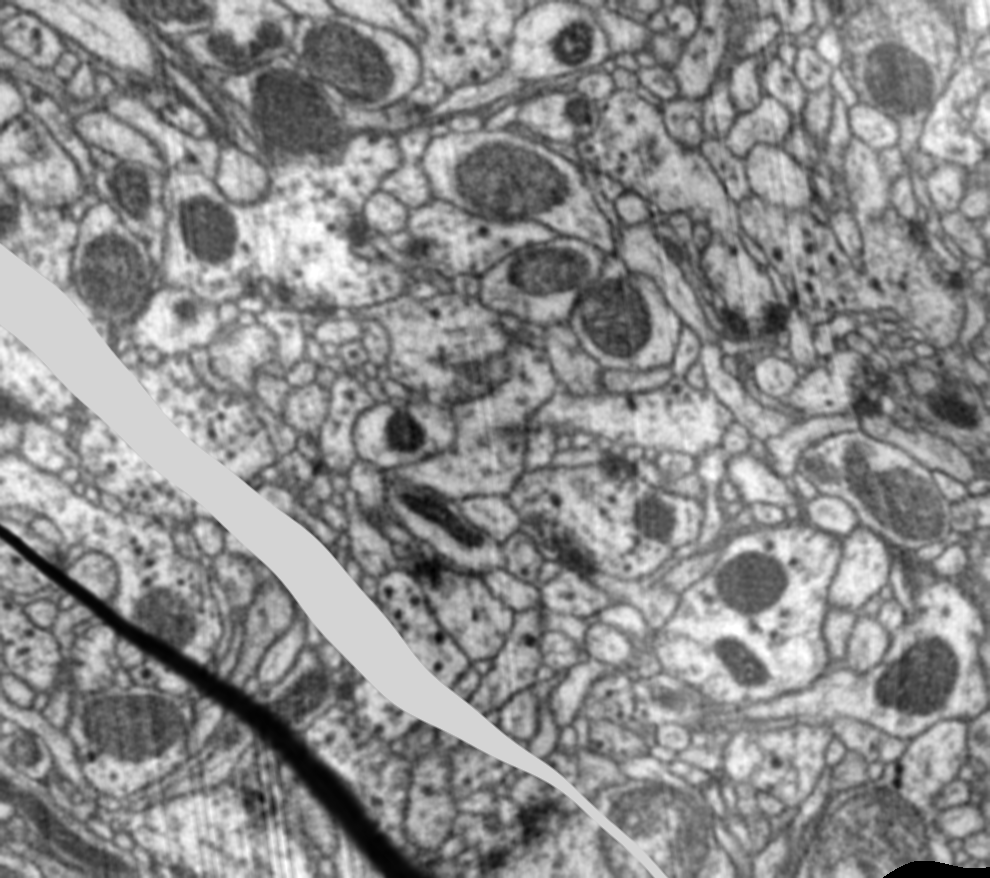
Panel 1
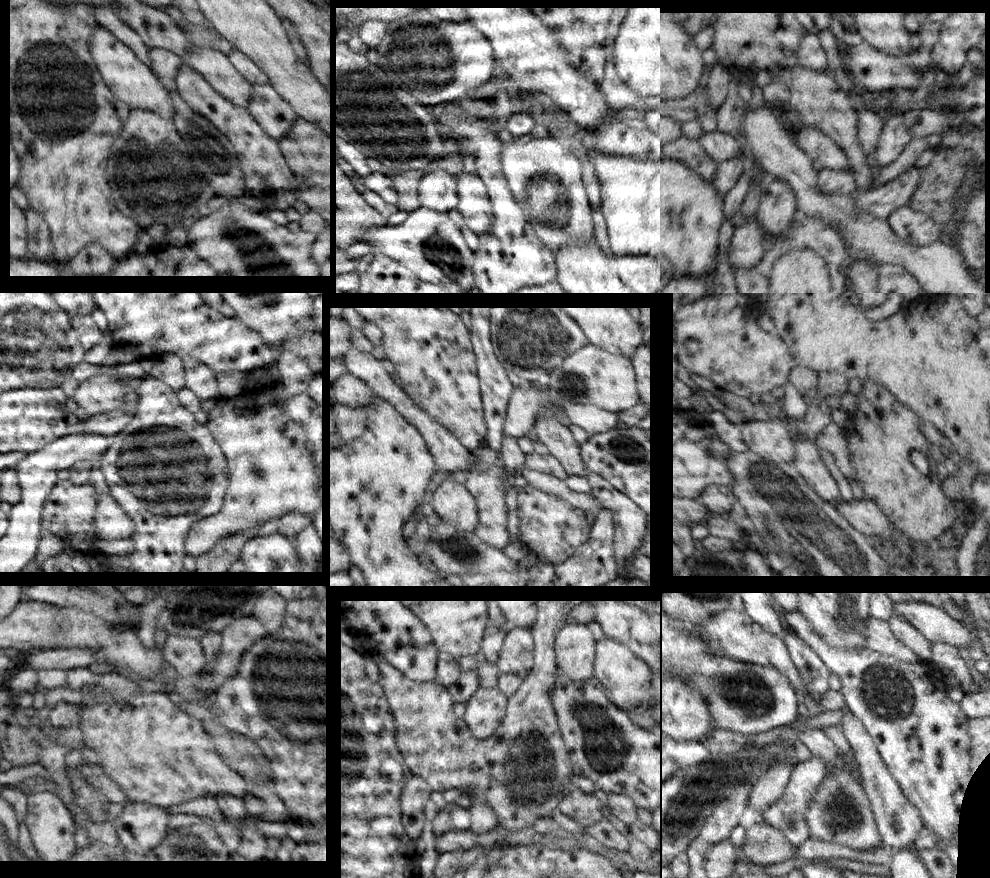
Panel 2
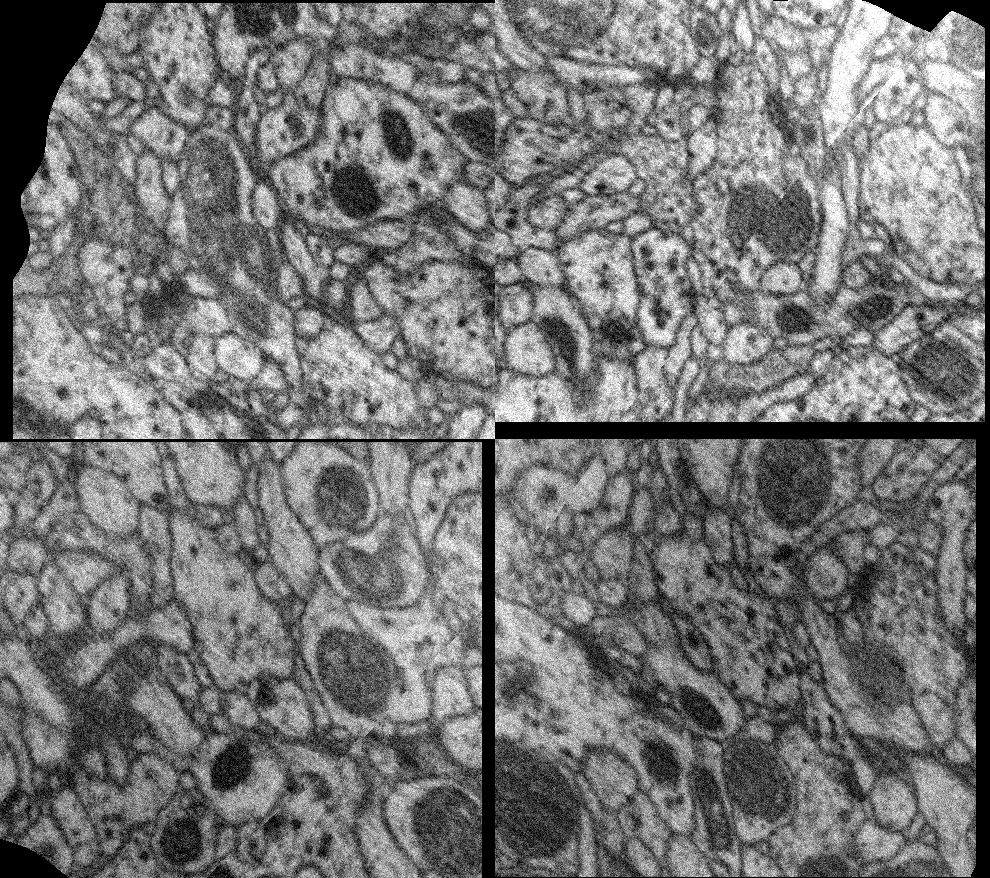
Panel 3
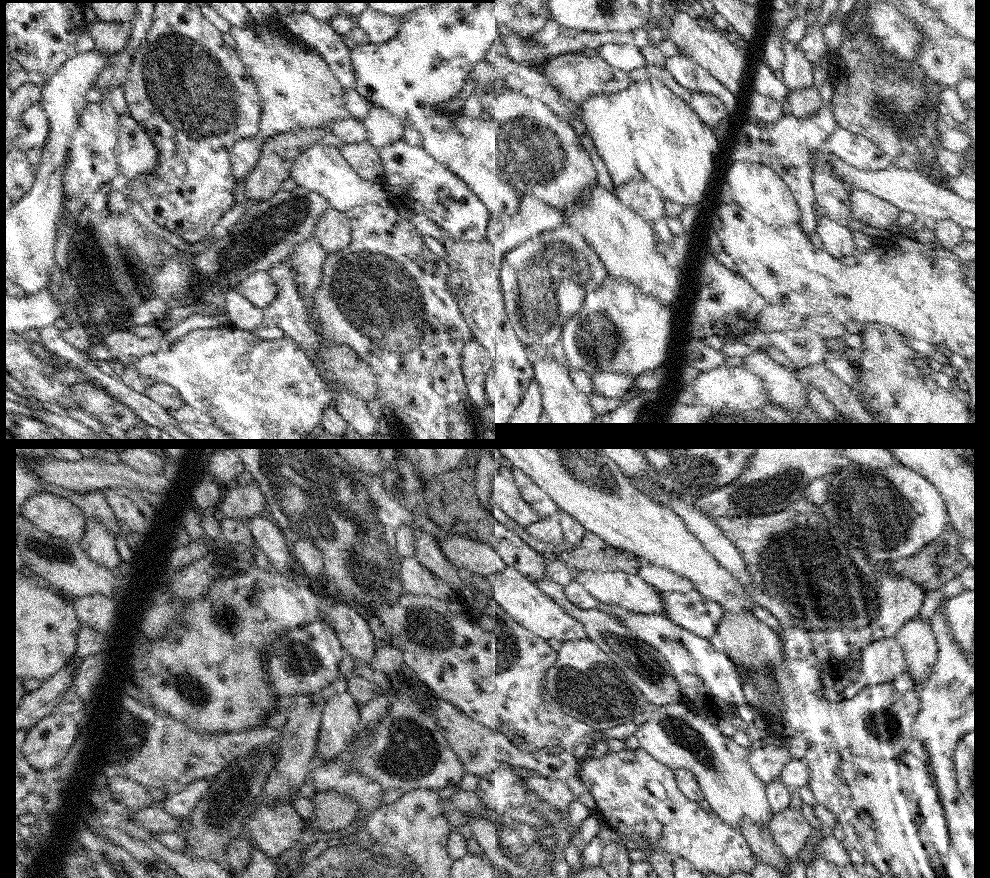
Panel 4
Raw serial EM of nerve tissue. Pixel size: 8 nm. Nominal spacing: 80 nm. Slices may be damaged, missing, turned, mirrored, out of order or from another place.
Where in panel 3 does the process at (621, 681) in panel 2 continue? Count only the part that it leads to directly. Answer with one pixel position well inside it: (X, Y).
(464, 201)

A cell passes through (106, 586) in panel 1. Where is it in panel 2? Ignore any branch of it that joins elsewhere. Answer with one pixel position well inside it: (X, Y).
(100, 394)

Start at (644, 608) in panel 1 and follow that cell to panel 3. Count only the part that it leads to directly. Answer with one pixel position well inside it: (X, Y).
(428, 245)

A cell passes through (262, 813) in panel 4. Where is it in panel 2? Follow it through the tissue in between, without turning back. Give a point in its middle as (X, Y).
(720, 862)

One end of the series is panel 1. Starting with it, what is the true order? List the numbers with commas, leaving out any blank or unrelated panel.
1, 3, 4, 2

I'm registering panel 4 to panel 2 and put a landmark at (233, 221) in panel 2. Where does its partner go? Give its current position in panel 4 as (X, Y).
(681, 726)

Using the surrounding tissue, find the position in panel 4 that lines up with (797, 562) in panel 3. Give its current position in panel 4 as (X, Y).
(143, 10)

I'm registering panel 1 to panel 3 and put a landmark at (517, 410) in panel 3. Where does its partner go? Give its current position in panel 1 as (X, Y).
(475, 460)

